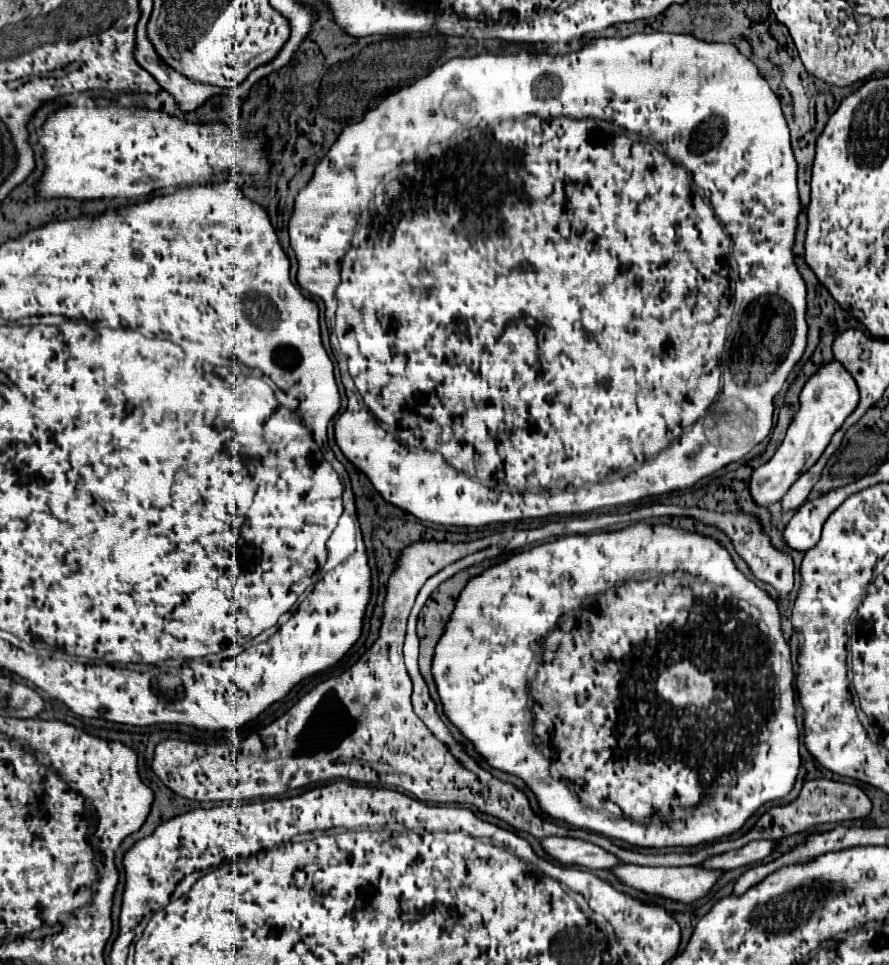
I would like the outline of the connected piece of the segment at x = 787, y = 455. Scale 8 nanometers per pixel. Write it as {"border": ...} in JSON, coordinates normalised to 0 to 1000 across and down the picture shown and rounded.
{"border":[[[942,373],[926,377],[903,400],[899,408],[899,427],[892,431],[892,437],[885,444],[885,450],[879,458],[879,462],[872,466],[872,470],[847,487],[843,495],[843,512],[845,518],[852,524],[865,524],[870,520],[876,520],[888,504],[903,491],[908,489],[926,470],[930,464],[935,452],[944,446],[944,441],[951,437],[951,433],[962,425],[966,417],[966,404],[960,394],[960,390],[951,383],[951,379]]]}

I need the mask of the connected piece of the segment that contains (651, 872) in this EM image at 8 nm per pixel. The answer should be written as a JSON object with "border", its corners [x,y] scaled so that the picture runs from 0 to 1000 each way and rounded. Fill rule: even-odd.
{"border":[[[699,895],[690,899],[692,908],[703,914],[705,918],[714,920],[714,922],[723,922],[728,926],[737,926],[737,928],[746,928],[746,931],[757,931],[764,935],[780,935],[786,933],[789,928],[793,928],[800,918],[807,914],[807,910],[811,908],[811,904],[804,902],[793,902],[786,897],[762,897],[762,899],[726,899],[726,897],[712,897],[712,895]]]}

